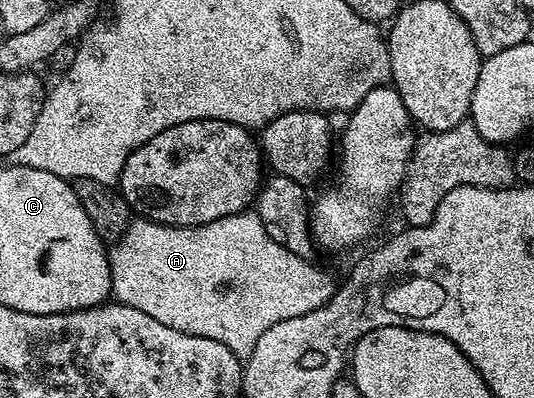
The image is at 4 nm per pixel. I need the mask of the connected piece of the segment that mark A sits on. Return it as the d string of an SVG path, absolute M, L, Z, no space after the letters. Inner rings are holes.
M249 208L234 216L222 216L213 222L201 226L164 226L160 222L150 222L146 218L137 217L129 221L126 232L119 242L111 247L108 263L110 264L110 280L112 281L111 297L115 301L126 304L130 308L139 308L146 312L146 316L154 316L166 328L178 328L178 332L186 332L194 336L206 336L206 340L218 340L218 344L226 344L233 350L236 357L246 360L250 352L254 352L254 344L258 344L262 332L274 324L282 324L282 320L290 320L290 316L306 316L306 312L314 312L314 308L322 308L332 299L332 293L337 288L337 283L324 270L311 266L297 251L284 245L281 240L274 240L266 228L262 228L262 220L255 209Z

